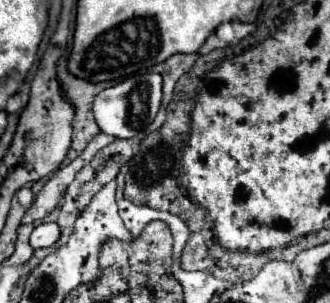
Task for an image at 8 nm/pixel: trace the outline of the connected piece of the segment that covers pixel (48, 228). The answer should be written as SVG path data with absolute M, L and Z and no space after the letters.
M39 224L31 236L29 236L29 244L37 250L37 248L47 248L53 246L59 240L59 226L57 224Z

